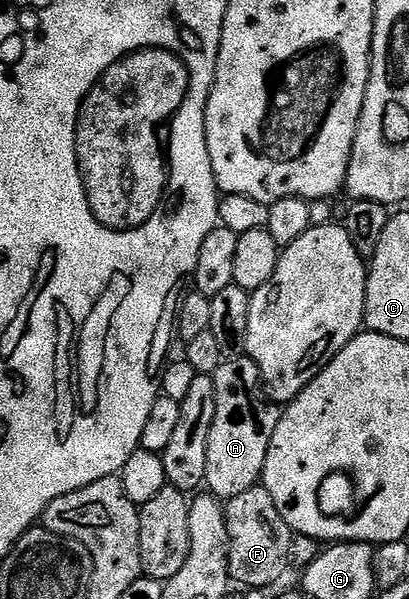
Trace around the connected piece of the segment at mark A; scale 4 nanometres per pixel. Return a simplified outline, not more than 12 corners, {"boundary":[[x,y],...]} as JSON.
{"boundary":[[248,355],[211,374],[208,492],[262,480],[282,410]]}

